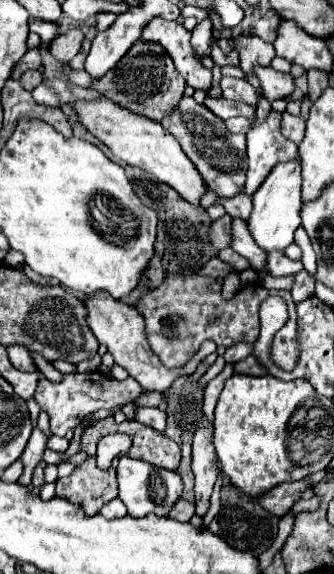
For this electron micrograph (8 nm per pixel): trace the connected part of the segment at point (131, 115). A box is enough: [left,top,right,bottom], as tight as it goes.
[75,98,207,206]

